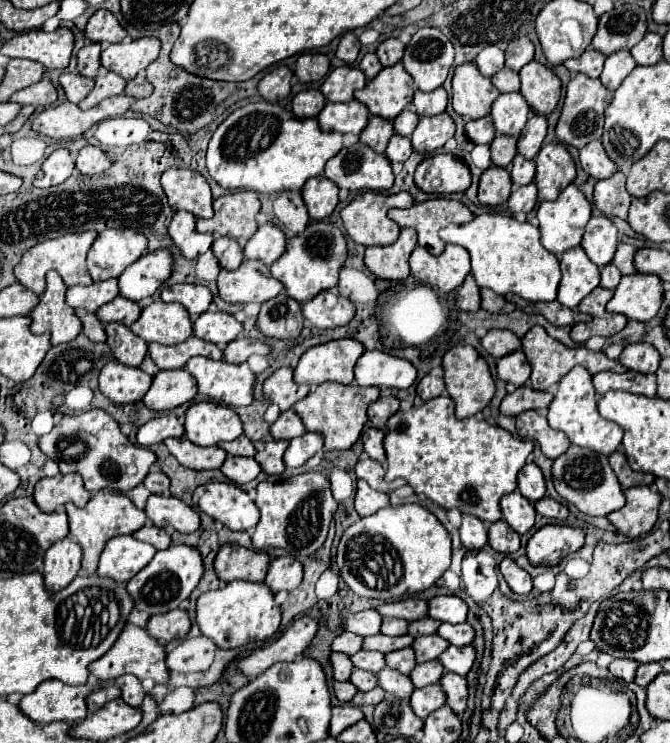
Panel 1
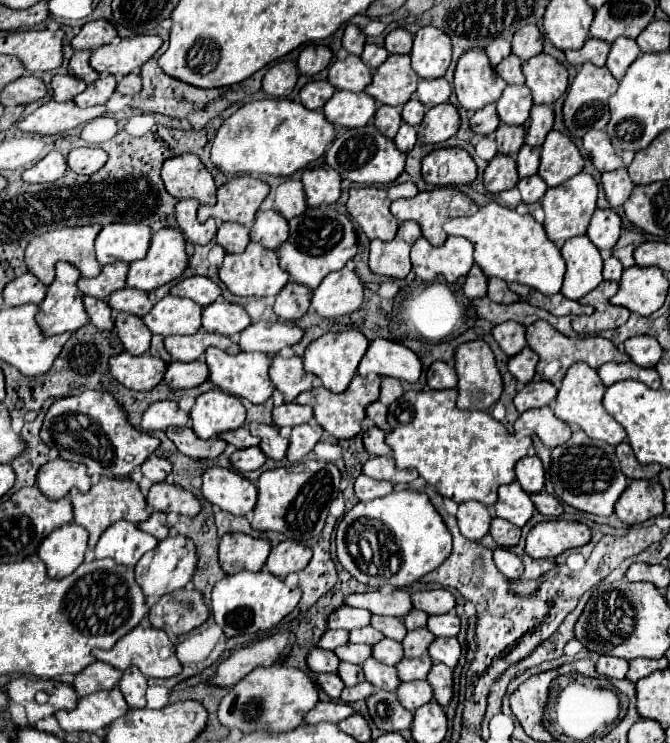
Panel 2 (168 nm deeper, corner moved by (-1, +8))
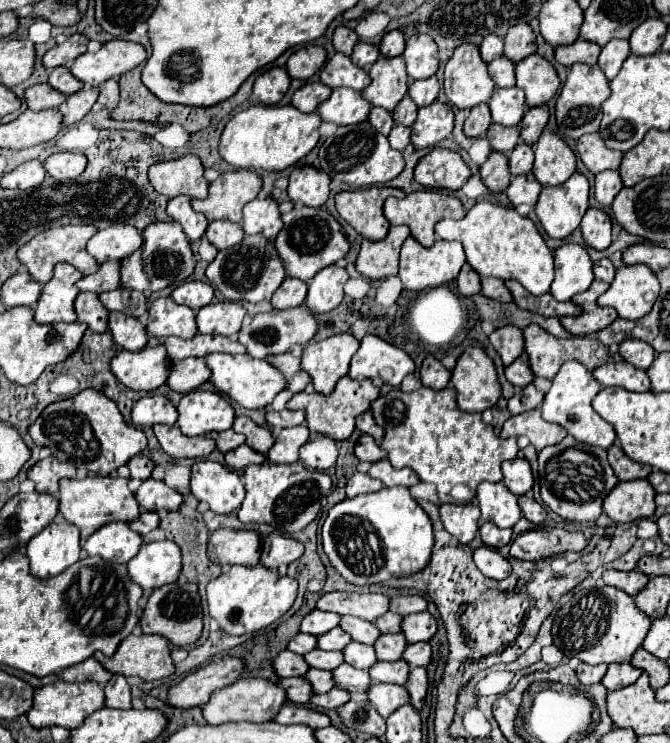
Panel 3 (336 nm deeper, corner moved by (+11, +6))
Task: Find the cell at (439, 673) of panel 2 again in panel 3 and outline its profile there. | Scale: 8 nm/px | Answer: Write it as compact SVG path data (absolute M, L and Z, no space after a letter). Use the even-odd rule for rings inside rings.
M412 668L410 670L410 676L404 684L408 688L408 694L410 694L410 704L420 710L422 704L424 704L424 696L426 696L426 690L428 690L428 678L426 678L426 668Z

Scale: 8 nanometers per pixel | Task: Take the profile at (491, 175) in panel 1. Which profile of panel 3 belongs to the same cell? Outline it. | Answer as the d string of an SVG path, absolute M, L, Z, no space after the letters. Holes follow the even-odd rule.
M492 152L488 160L480 166L480 176L490 192L504 192L512 178L508 168L508 158L500 152Z

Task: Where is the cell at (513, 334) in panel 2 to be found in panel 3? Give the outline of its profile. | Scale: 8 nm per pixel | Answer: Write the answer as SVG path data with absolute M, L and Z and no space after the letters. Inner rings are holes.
M504 326L490 334L490 344L500 354L504 366L512 364L524 352L524 336L516 326Z

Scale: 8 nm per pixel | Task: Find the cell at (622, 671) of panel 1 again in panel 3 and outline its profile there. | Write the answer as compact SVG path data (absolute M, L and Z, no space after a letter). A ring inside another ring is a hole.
M580 662L580 664L578 664L578 668L576 668L576 676L578 676L580 684L584 684L584 686L592 686L592 684L598 684L598 682L604 678L606 668L608 668L606 664L590 666L590 664Z

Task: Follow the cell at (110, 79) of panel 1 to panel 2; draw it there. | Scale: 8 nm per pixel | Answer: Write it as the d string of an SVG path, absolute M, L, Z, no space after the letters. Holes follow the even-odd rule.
M112 74L108 76L100 76L96 82L88 84L84 92L80 92L74 102L82 108L86 106L96 106L96 104L106 104L108 98L112 96L112 92L116 90L116 78Z

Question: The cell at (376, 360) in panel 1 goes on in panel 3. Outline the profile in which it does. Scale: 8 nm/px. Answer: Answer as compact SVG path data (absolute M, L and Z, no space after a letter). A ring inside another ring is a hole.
M366 334L352 358L348 376L354 380L368 378L390 386L400 386L404 376L414 370L414 360L402 348L388 344L374 334Z

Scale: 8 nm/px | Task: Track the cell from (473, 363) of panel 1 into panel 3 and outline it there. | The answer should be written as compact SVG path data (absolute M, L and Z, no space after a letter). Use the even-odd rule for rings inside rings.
M466 348L452 370L452 384L458 392L458 406L464 412L484 412L496 406L502 388L492 358L482 348Z

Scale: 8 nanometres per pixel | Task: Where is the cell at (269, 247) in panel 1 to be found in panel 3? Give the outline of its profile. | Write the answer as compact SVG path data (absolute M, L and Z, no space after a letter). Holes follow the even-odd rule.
M272 196L252 200L244 208L242 228L246 234L264 234L268 240L274 240L282 230L278 202Z

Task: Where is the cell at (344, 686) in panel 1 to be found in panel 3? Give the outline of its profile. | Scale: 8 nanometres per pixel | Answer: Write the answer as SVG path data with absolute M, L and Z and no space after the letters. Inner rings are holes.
M304 678L280 680L278 686L286 690L288 702L294 702L294 704L306 704L310 700L310 696L312 696L312 690L308 688L308 684L304 684Z

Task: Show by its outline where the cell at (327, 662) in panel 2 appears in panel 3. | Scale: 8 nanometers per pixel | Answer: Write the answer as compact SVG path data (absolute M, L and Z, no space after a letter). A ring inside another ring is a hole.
M284 650L274 658L272 668L278 678L290 678L290 676L304 676L304 672L308 670L308 664L304 664L304 658L300 654L292 654Z

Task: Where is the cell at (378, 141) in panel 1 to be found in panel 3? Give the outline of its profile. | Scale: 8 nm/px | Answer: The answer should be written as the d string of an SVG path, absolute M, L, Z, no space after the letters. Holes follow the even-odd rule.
M378 106L372 108L368 122L370 122L378 132L382 132L384 136L388 136L390 130L392 130L392 126L394 126L394 118L392 118L392 114L390 114L388 110L384 110L384 108L378 108Z

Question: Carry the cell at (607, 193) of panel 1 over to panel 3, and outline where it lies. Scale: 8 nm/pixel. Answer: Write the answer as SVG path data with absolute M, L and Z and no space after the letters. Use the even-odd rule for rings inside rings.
M606 170L606 172L600 172L596 174L596 182L594 182L594 194L596 194L596 200L610 208L612 206L612 200L614 196L620 192L622 188L622 178L616 170Z

